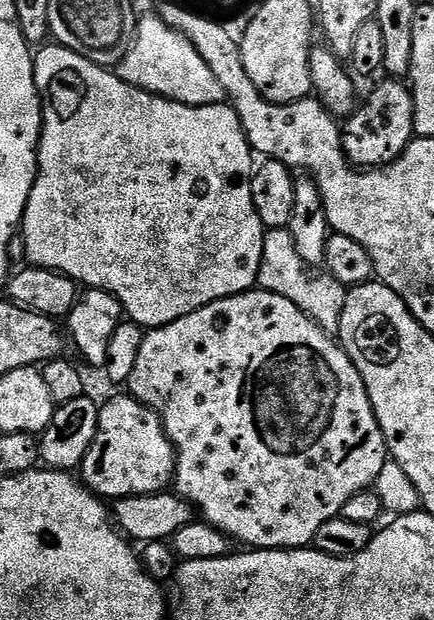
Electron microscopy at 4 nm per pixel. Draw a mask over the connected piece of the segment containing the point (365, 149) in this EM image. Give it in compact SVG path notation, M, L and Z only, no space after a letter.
M403 81L380 82L368 99L343 123L344 154L357 168L379 168L396 161L414 137L414 100Z

